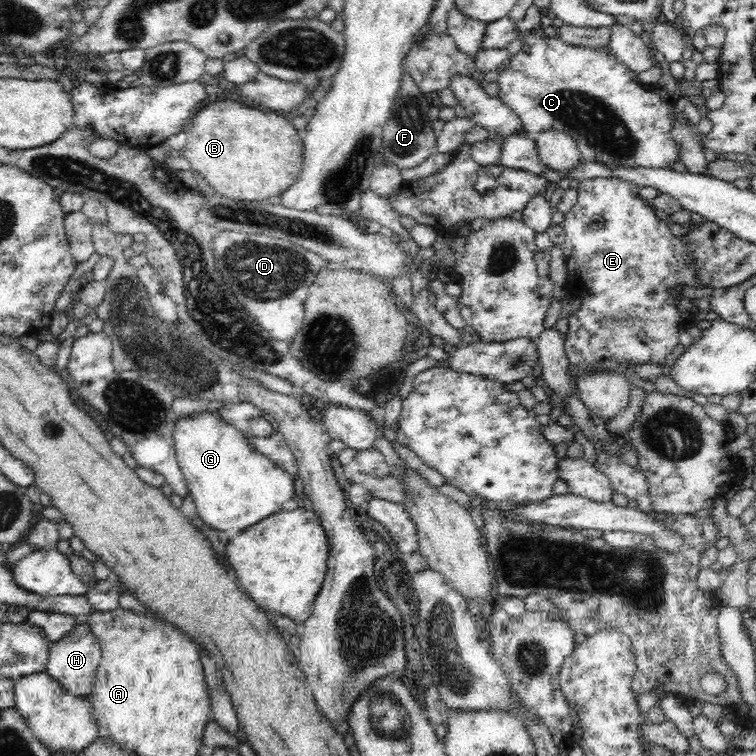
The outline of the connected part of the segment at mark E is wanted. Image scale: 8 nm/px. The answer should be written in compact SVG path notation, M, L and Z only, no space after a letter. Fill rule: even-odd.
M592 178L592 180L582 180L577 190L579 191L579 196L576 205L565 214L565 220L561 224L565 230L565 241L561 245L567 265L568 283L565 288L571 296L581 299L580 308L567 318L569 328L564 341L571 381L576 385L578 372L582 372L582 370L583 372L620 373L620 366L624 366L624 364L628 364L628 366L632 366L633 368L636 364L656 364L656 366L660 367L666 364L666 358L680 344L678 341L678 338L680 338L680 330L686 326L683 323L682 317L680 317L678 305L672 302L674 302L674 298L683 298L681 296L682 288L680 286L696 286L698 284L698 277L694 275L695 268L691 268L695 264L695 261L689 256L689 249L686 243L680 237L672 234L670 225L666 221L662 221L654 213L654 204L646 198L641 198L641 195L638 194L639 187L635 186L632 182L627 182L620 178ZM670 288L676 290L678 294L672 295L672 293L667 293Z

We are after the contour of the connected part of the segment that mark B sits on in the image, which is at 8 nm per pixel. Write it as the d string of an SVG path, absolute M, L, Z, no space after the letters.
M225 98L205 104L199 111L184 130L187 134L184 158L216 194L243 201L266 201L272 196L281 196L296 182L303 169L304 146L302 135L291 124L289 117L284 118L276 111L262 112Z

